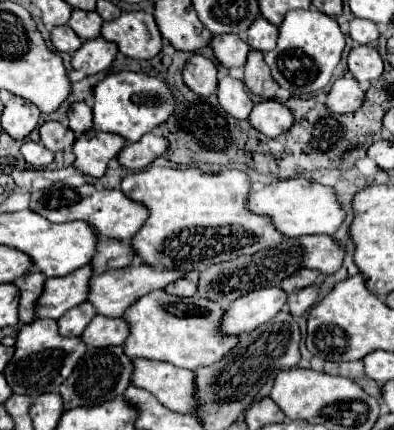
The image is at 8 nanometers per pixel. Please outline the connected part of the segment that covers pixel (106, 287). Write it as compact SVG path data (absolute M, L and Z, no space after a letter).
M143 262L141 264L131 264L131 266L121 268L121 270L109 270L105 274L93 276L91 292L89 292L87 300L95 306L97 314L117 318L117 316L123 316L125 310L129 306L133 306L141 296L145 296L145 294L149 294L153 290L163 290L167 284L171 284L175 280L181 280L181 278L187 278L187 272L181 272L181 270L157 270L153 266L145 266Z

